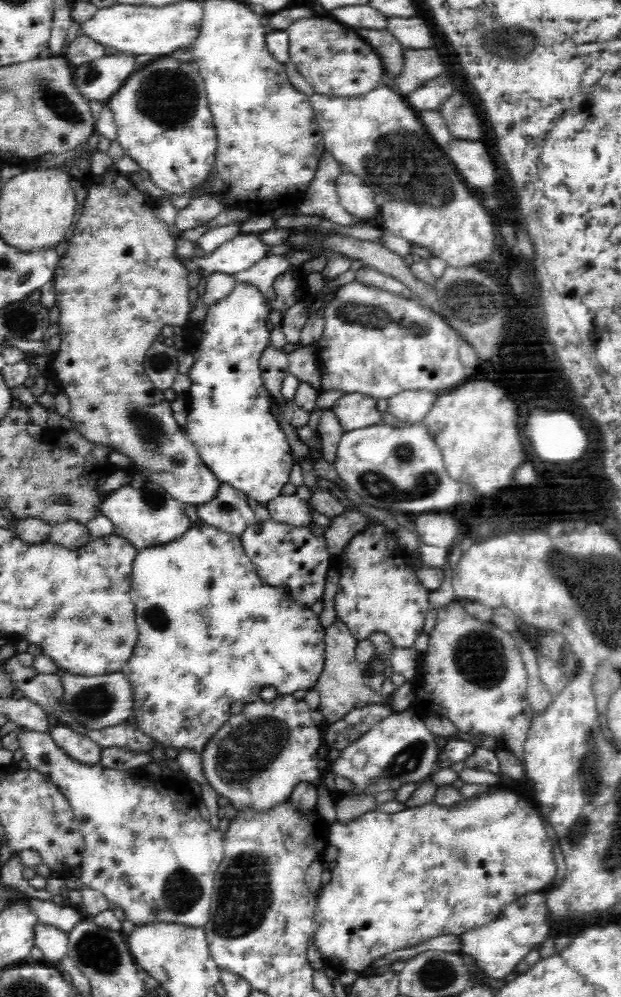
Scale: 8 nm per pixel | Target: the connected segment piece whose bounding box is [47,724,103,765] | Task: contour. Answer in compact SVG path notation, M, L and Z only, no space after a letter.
M58 724L54 728L50 728L47 734L74 760L86 765L95 765L100 762L103 748L76 730Z

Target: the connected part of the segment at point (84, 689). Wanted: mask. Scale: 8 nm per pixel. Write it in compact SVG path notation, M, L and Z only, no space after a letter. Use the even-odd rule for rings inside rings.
M122 672L96 676L60 673L64 687L62 703L66 712L70 711L74 720L89 730L106 730L108 727L125 723L133 714L133 692L128 677Z

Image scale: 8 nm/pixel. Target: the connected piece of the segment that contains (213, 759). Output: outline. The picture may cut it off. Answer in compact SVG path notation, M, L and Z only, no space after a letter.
M290 693L285 695L278 694L277 697L269 703L262 701L260 698L254 702L246 703L239 714L229 716L229 719L224 722L224 726L207 742L206 747L204 747L204 750L201 752L201 765L205 779L208 780L210 786L219 796L228 798L229 804L235 809L244 808L244 806L247 805L248 808L254 808L256 810L272 808L274 804L280 804L281 801L289 800L290 795L294 790L294 786L299 782L314 783L314 785L318 787L318 800L316 802L317 811L320 812L321 817L326 822L333 823L337 820L336 801L338 794L332 793L326 788L323 781L323 773L320 773L320 770L318 769L318 748L320 748L320 745L324 744L323 730L319 729L314 723L314 720L310 715L312 711L313 710L308 707L308 703L304 702L303 699L295 699Z

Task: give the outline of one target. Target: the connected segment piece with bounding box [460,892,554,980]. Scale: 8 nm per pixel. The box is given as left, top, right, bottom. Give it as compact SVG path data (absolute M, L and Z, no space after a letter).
M543 892L528 893L506 904L504 910L489 924L473 929L460 936L461 951L475 960L478 968L490 978L504 979L515 969L534 946L549 939L554 934L550 921L546 895Z

